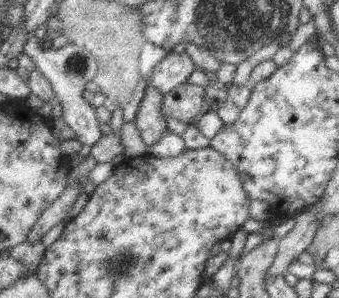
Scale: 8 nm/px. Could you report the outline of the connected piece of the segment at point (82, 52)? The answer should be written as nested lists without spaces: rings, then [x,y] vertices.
[[[34,33],[25,41],[23,53],[32,59],[36,69],[50,82],[50,86],[54,89],[54,94],[64,111],[62,119],[76,133],[76,140],[82,146],[94,147],[103,135],[97,119],[97,109],[90,106],[87,99],[84,99],[84,91],[87,91],[88,82],[93,81],[97,75],[98,65],[93,53],[90,53],[86,48],[82,49],[81,46],[72,44],[53,49],[45,42],[38,40]]]

